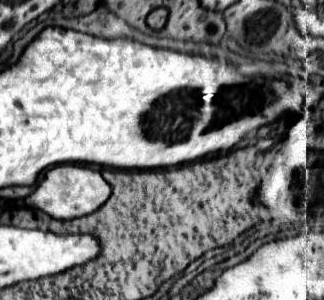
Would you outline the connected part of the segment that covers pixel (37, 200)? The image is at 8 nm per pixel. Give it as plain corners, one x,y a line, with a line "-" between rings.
56,165
50,171
46,171
44,179
24,199
24,203
28,207
48,213
54,219
76,219
96,211
108,197
110,197
110,185
104,181
100,171
84,165

